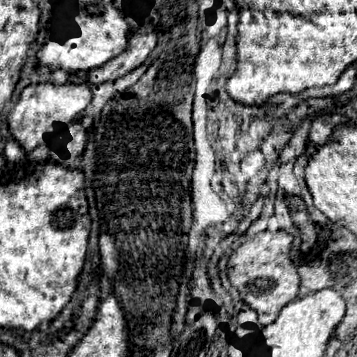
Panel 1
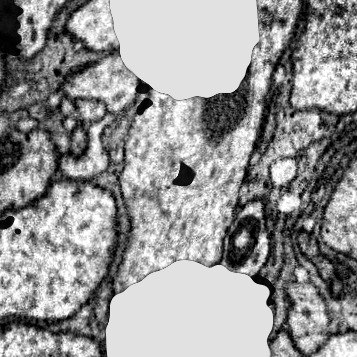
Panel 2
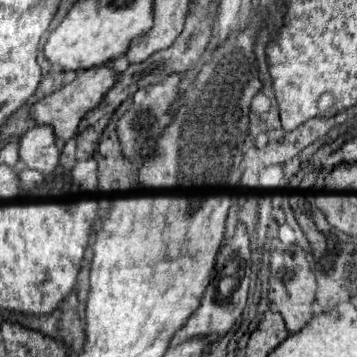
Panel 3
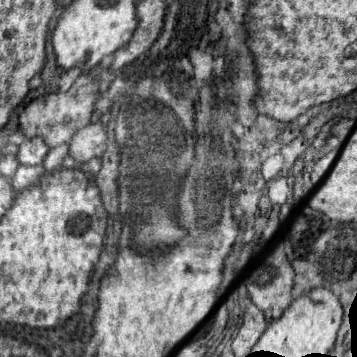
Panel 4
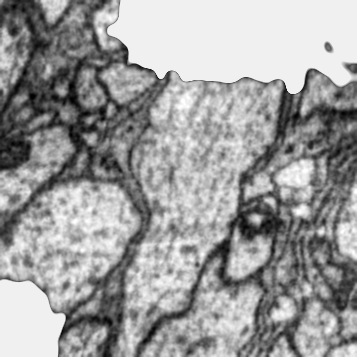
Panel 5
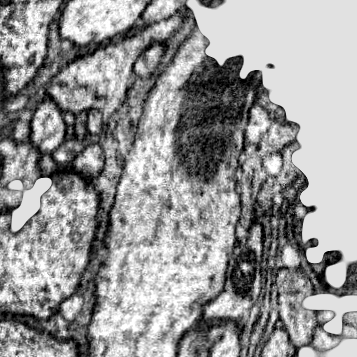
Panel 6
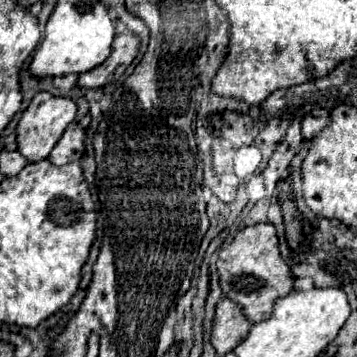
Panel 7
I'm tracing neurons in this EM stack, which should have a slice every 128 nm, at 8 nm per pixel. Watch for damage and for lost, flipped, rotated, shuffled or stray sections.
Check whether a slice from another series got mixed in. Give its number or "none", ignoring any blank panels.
none

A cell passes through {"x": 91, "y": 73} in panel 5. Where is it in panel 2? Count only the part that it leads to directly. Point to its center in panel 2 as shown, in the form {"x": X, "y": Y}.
{"x": 88, "y": 110}

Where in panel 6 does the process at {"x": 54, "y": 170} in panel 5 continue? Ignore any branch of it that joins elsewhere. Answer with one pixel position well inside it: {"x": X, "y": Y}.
{"x": 7, "y": 176}

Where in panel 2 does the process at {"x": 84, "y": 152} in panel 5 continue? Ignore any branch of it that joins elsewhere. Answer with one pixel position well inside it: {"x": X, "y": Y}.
{"x": 79, "y": 140}

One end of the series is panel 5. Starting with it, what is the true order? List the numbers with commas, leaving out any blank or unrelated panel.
5, 2, 6, 3, 4, 1, 7

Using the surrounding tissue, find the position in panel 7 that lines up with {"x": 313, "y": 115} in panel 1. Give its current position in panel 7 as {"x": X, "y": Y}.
{"x": 322, "y": 111}

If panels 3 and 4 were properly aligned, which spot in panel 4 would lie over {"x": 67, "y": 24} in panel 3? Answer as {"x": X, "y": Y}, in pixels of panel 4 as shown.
{"x": 73, "y": 14}

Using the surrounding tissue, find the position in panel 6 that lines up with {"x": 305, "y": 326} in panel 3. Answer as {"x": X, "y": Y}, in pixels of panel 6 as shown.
{"x": 305, "y": 333}

